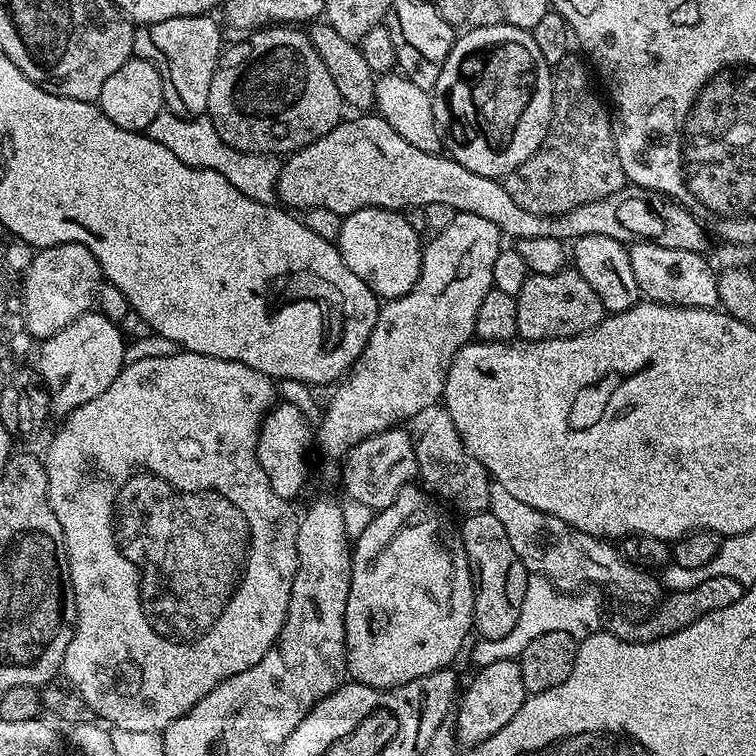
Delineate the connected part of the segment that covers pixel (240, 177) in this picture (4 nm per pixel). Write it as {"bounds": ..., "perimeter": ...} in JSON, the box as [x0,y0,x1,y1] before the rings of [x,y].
{"bounds":[146,110,281,204],"perimeter":[[[167,110],[160,112],[154,122],[150,122],[146,133],[154,142],[162,142],[166,150],[171,150],[181,162],[191,168],[214,170],[230,182],[246,198],[257,200],[259,204],[272,204],[277,199],[276,183],[280,177],[281,161],[275,156],[257,156],[254,152],[240,152],[232,148],[222,138],[218,138],[218,130],[214,130],[212,121],[207,115],[186,117],[175,116]]]}

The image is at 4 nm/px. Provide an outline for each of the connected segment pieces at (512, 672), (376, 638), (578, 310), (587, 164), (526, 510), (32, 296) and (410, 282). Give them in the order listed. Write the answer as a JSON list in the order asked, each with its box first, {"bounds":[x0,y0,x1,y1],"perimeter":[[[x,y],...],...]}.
[{"bounds":[454,659,526,746],"perimeter":[[[515,659],[495,660],[490,666],[479,669],[475,674],[477,676],[473,678],[472,685],[465,692],[463,689],[454,712],[457,741],[461,745],[468,744],[467,746],[481,744],[498,734],[498,730],[502,730],[502,726],[509,724],[514,714],[518,714],[526,699],[522,670]]]},{"bounds":[344,483,474,690],"perimeter":[[[415,483],[407,484],[390,506],[379,509],[362,534],[355,537],[352,548],[352,577],[344,619],[344,663],[347,675],[355,683],[371,688],[395,690],[414,678],[451,665],[474,628],[472,571],[468,569],[468,556],[457,525],[443,520],[439,516],[441,505],[431,495],[416,492],[416,488]]]},{"bounds":[515,270,606,342],"perimeter":[[[574,270],[554,274],[529,274],[515,298],[518,310],[516,335],[524,342],[565,340],[571,336],[580,336],[598,327],[606,315],[590,282],[586,282],[586,278],[582,278],[582,274]]]},{"bounds":[502,54,626,216],"perimeter":[[[567,54],[552,68],[552,121],[546,138],[540,143],[539,150],[530,154],[530,158],[526,158],[522,166],[515,168],[502,180],[510,198],[514,198],[514,202],[518,202],[522,210],[530,210],[530,214],[557,216],[574,210],[575,207],[582,206],[586,202],[605,200],[607,196],[612,196],[626,186],[622,162],[618,158],[616,149],[613,117],[602,96],[600,101],[599,94],[592,89],[594,76],[589,65],[579,55],[576,56]]]},{"bounds":[488,482,662,610],"perimeter":[[[492,482],[489,486],[489,502],[488,508],[494,514],[494,518],[498,518],[498,522],[502,522],[502,527],[506,530],[506,538],[510,538],[510,546],[514,546],[514,554],[518,554],[518,558],[522,558],[522,562],[528,568],[529,573],[535,574],[537,576],[545,576],[550,583],[555,584],[557,588],[561,590],[571,589],[573,586],[572,580],[576,584],[576,586],[597,586],[603,588],[602,586],[610,586],[616,592],[616,596],[618,599],[622,600],[626,604],[630,604],[632,606],[640,606],[642,608],[648,608],[644,610],[653,609],[661,599],[662,596],[662,586],[659,581],[654,576],[650,576],[651,574],[647,569],[643,567],[639,567],[627,561],[621,554],[621,551],[614,545],[614,547],[610,546],[609,541],[599,540],[597,537],[591,536],[590,534],[586,534],[585,532],[580,532],[577,528],[571,528],[566,522],[562,522],[558,518],[554,518],[550,514],[546,514],[542,510],[534,510],[534,506],[526,506],[526,502],[518,502],[518,498],[514,498],[514,494],[509,494],[506,490],[506,486],[502,486],[501,484]]]},{"bounds":[22,244,102,342],"perimeter":[[[55,244],[35,255],[28,273],[22,276],[22,311],[28,335],[43,342],[95,305],[102,277],[94,254],[81,244]]]},{"bounds":[338,208,422,298],"perimeter":[[[363,208],[357,212],[351,212],[349,216],[344,217],[344,225],[340,231],[338,241],[340,257],[346,262],[362,282],[366,282],[368,287],[380,298],[395,298],[405,296],[412,290],[412,287],[418,282],[420,273],[420,258],[422,255],[422,236],[406,222],[406,218],[396,210],[391,208]]]}]

